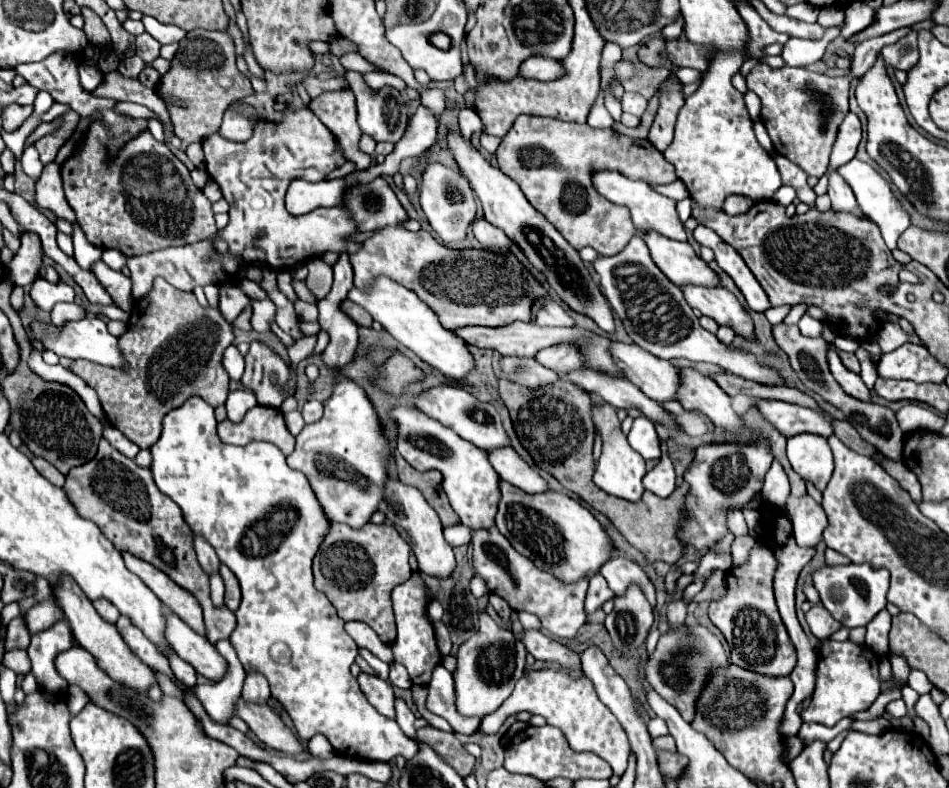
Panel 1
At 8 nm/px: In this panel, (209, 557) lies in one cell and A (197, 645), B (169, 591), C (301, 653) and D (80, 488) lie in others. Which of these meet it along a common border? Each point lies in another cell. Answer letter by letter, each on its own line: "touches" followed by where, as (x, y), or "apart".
A: apart
B: apart
C: touches (211, 545)
D: touches (197, 558)

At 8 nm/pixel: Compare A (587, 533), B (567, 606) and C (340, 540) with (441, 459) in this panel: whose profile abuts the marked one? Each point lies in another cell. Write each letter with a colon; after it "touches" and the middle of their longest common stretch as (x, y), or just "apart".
A: touches (498, 503)
B: touches (484, 528)
C: apart

